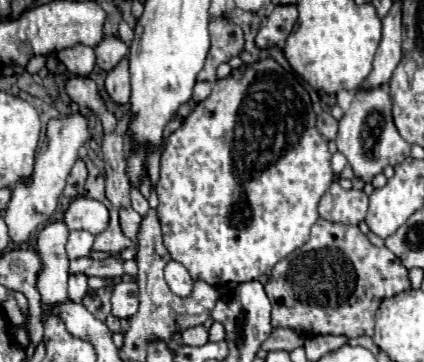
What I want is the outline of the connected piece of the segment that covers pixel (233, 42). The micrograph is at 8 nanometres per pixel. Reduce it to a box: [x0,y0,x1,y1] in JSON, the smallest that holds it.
[198,20,244,82]

